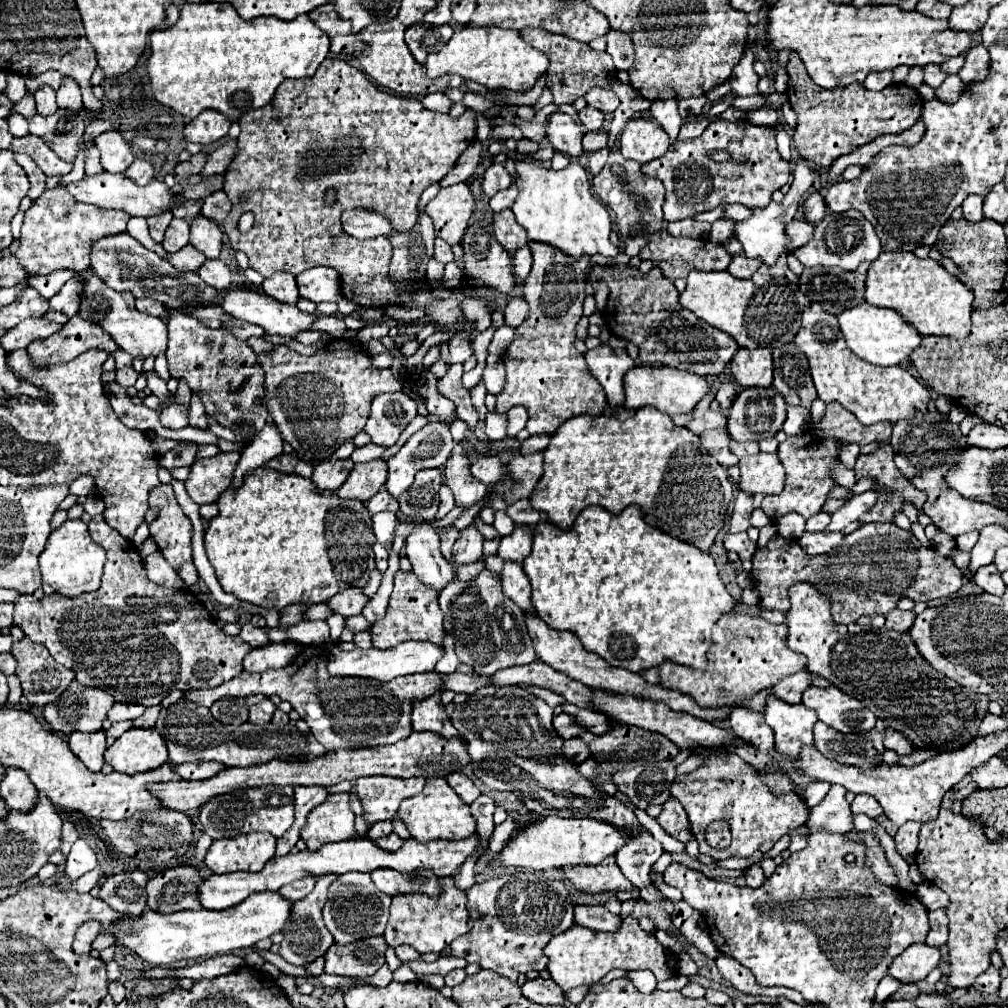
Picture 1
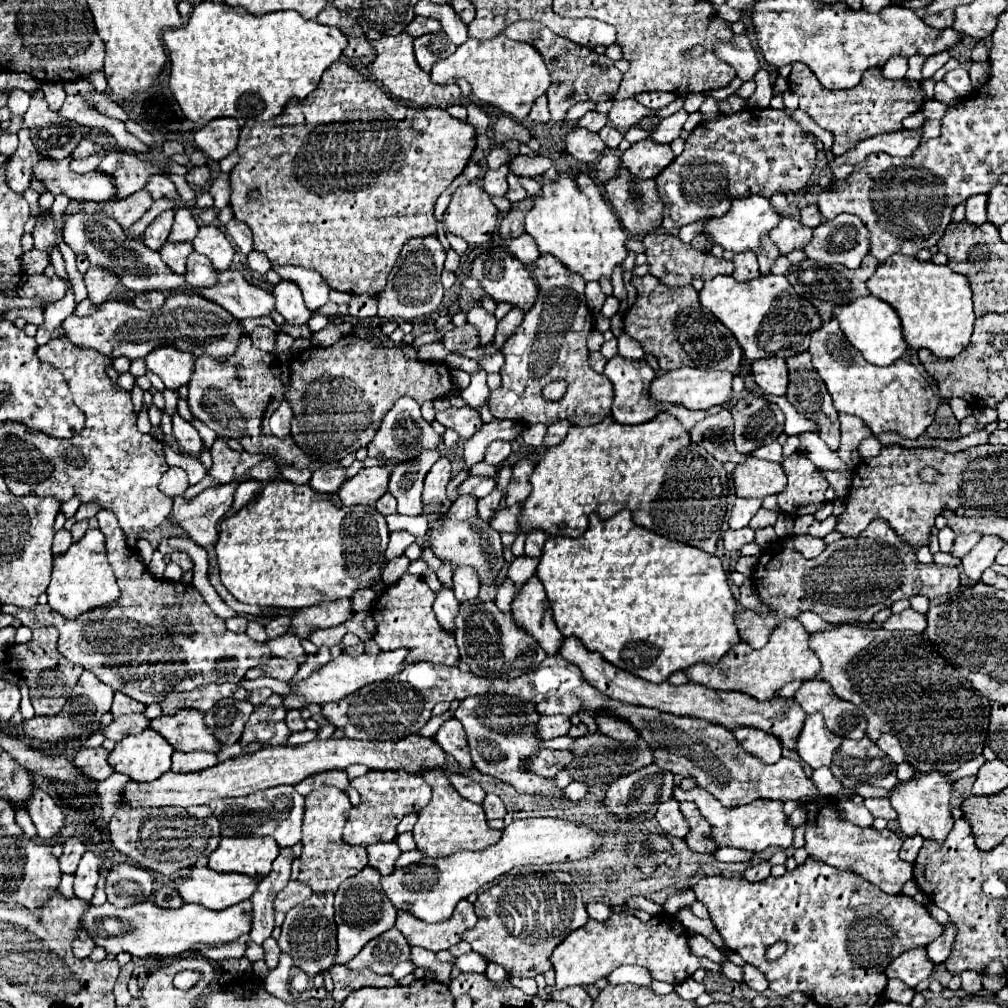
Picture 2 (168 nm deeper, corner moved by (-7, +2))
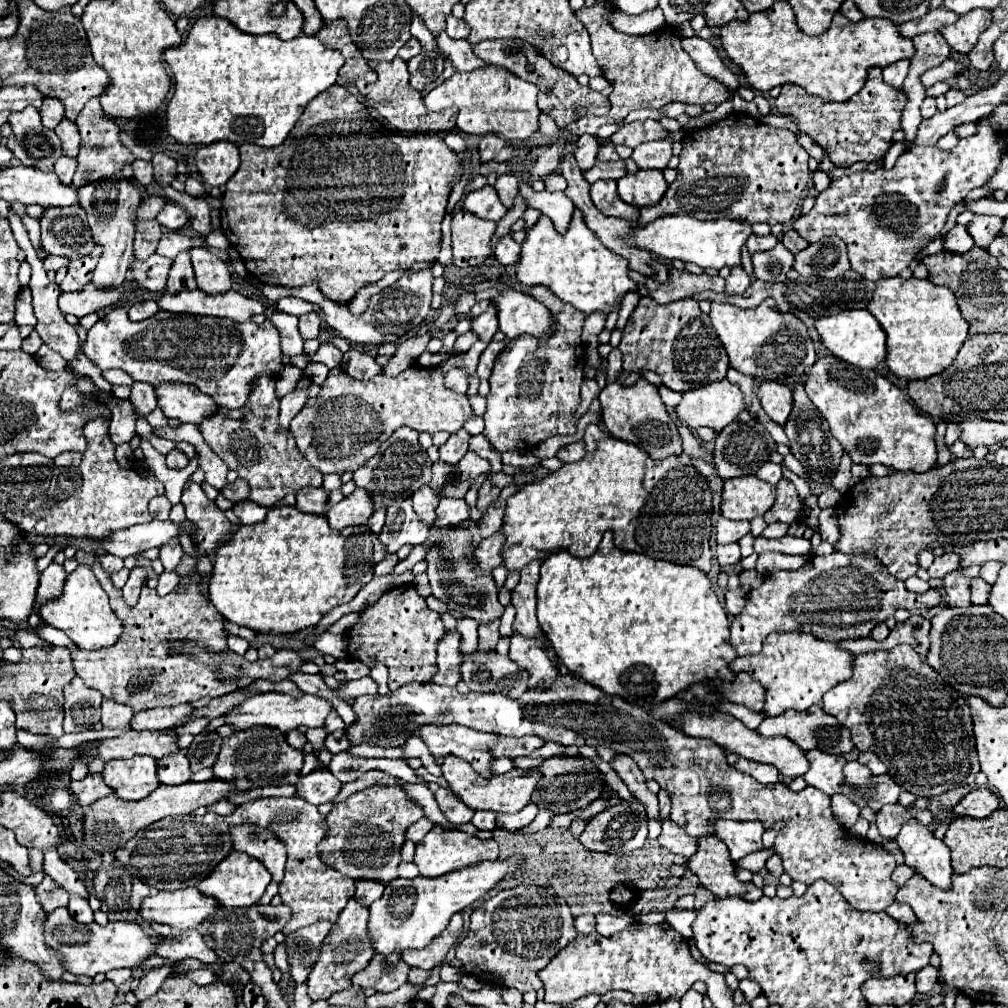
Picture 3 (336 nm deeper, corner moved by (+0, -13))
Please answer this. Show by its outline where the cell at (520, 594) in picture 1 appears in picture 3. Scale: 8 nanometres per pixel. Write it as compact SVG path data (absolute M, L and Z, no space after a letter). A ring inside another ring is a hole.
M512 633L510 637L510 659L514 659L520 667L530 671L530 687L548 687L554 677L558 677L558 663L548 653L548 643L542 637L524 637L520 633Z

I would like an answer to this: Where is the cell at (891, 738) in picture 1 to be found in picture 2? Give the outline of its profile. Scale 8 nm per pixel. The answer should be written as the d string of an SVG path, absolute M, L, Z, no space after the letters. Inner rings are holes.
M881 734L881 738L877 740L877 746L895 762L895 764L901 764L905 760L905 752L903 748L899 746L899 740L893 736L893 734Z

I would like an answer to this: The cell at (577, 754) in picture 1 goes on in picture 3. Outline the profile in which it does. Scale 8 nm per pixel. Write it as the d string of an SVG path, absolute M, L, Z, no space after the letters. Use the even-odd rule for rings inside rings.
M446 755L444 763L440 765L444 779L448 781L450 789L472 809L490 809L490 811L498 811L498 813L516 813L520 809L524 809L530 803L530 797L536 789L536 785L542 781L542 773L538 771L538 767L534 769L512 769L510 773L504 775L494 775L490 779L482 779L482 775L478 775L470 763L466 763L464 759L458 759L456 755Z

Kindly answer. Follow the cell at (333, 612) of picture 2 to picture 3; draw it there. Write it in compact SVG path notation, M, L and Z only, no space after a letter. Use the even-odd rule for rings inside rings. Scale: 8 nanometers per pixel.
M100 555L94 557L92 571L110 597L112 611L124 623L124 633L110 649L80 649L72 651L72 665L76 675L92 689L100 691L106 699L132 707L132 711L146 711L154 707L172 707L180 703L194 703L202 697L222 697L236 689L248 687L256 679L280 681L290 671L300 669L304 659L294 649L280 649L266 661L246 661L226 645L226 631L222 615L212 609L210 601L204 601L196 589L198 575L192 571L192 583L186 591L172 591L166 597L158 597L147 586L134 607L128 607L122 599L122 589L112 585L110 573L100 565Z

